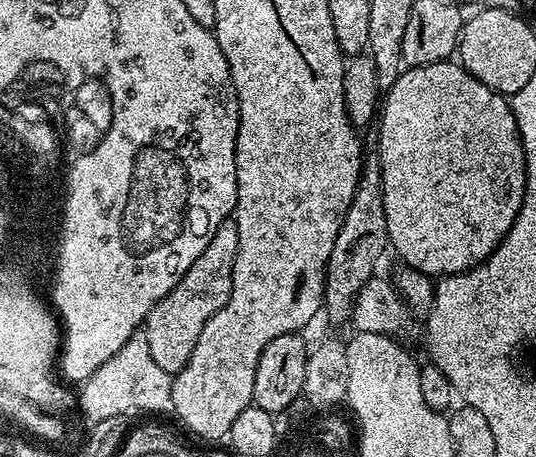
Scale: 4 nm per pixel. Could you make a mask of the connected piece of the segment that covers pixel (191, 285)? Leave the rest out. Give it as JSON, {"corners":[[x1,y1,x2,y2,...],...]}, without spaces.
{"corners":[[233,217,224,219,220,228,212,236,208,248,196,256,196,264,184,272,180,284,164,296,152,308,146,317,144,332,148,336,148,352,152,352,152,360,164,368,171,376,179,374,188,364,192,356,192,348,196,348,196,340,200,340,200,332,204,332,204,324,228,304,232,296,232,272,236,268,236,252,240,248,240,232,236,228]]}

